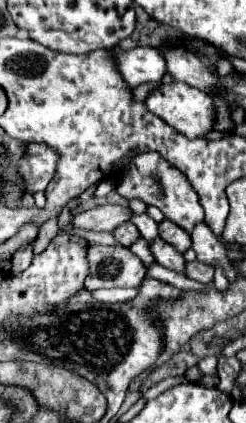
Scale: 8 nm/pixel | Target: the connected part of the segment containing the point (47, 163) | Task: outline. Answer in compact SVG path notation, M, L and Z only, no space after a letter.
M26 143L24 157L18 165L18 175L24 181L26 193L44 191L46 185L52 181L58 165L56 149L48 149L48 145L40 143Z

